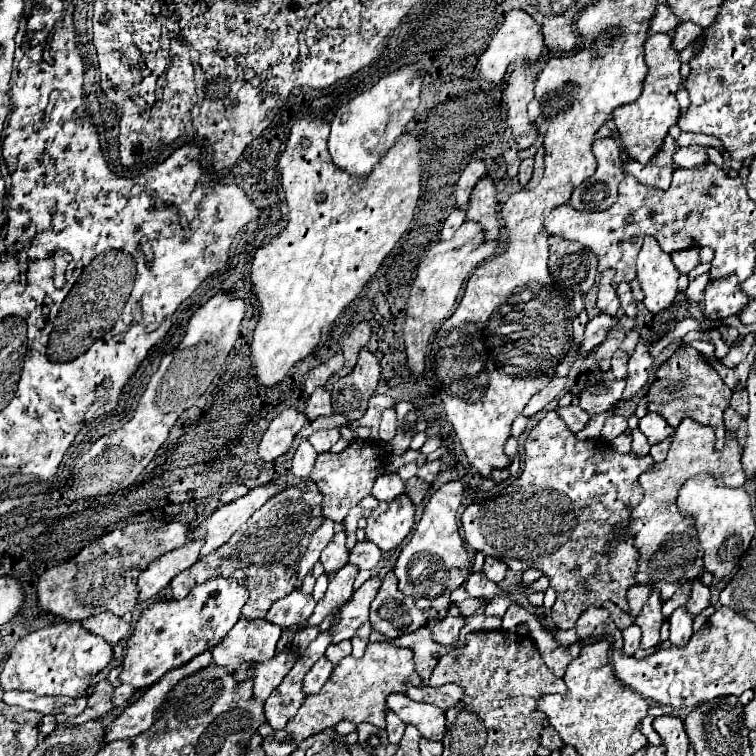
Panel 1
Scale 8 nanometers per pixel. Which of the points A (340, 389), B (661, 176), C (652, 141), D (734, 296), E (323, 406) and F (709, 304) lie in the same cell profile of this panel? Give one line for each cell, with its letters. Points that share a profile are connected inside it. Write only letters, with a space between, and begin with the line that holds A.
A
B
C
D F
E

